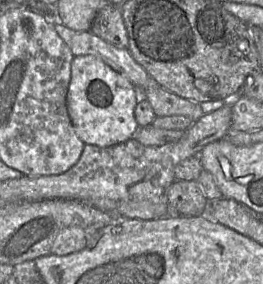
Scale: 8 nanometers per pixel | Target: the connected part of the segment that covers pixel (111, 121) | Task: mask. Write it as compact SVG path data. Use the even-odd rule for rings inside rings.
M91 55L74 57L66 102L74 130L85 144L108 147L132 139L140 127L135 119L139 98L136 87L102 60Z

